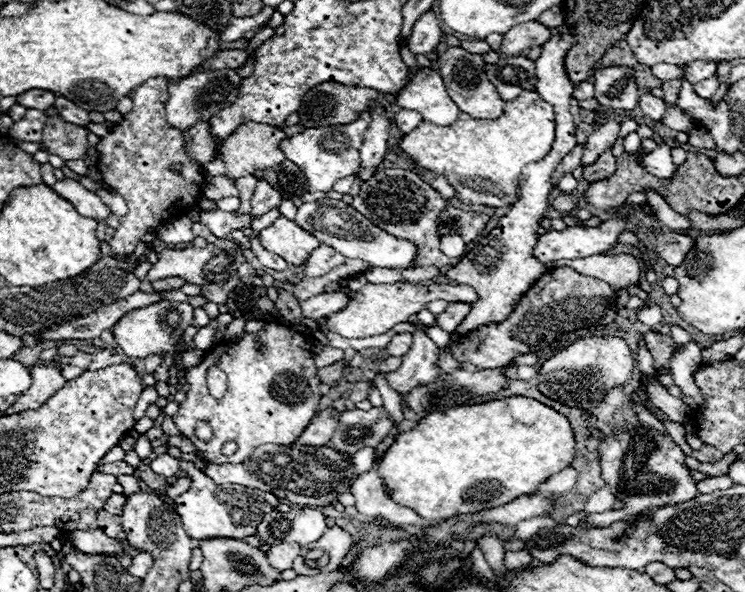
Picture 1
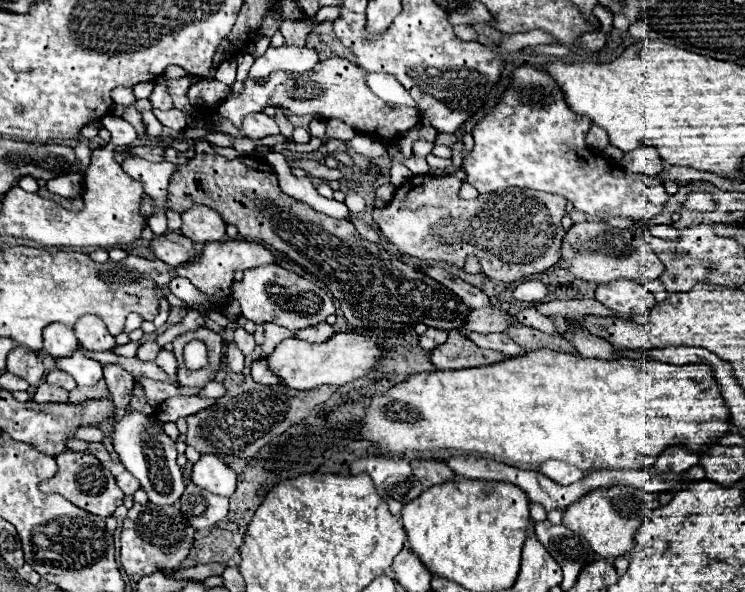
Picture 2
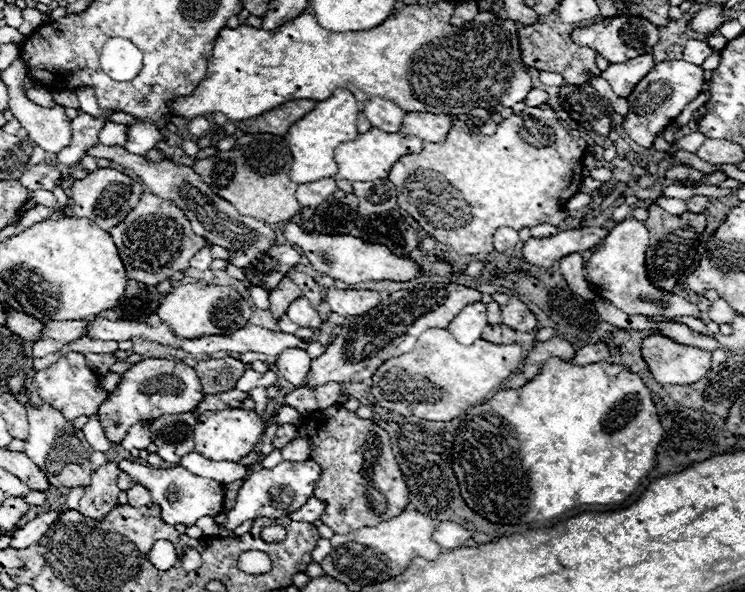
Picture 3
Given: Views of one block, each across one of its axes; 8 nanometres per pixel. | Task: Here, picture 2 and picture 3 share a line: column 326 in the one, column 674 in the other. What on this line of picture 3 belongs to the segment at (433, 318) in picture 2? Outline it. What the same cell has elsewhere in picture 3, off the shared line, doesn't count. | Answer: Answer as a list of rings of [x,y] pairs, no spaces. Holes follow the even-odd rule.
[[[656,204],[648,206],[648,220],[644,222],[650,234],[650,244],[646,250],[646,276],[662,290],[674,290],[678,280],[682,276],[688,276],[696,270],[700,262],[700,252],[696,250],[700,246],[700,236],[706,226],[704,214],[692,214],[684,212],[680,216],[672,216],[658,208]]]

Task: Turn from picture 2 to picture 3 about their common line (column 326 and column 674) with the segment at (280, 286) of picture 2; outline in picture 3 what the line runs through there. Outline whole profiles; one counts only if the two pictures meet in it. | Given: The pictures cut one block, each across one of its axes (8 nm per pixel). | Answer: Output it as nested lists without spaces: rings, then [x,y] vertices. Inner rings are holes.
[[[626,218],[618,222],[608,238],[598,246],[598,250],[592,254],[592,258],[586,262],[586,272],[588,272],[588,282],[596,290],[598,296],[608,298],[614,306],[620,306],[626,314],[642,314],[642,316],[696,316],[700,314],[698,306],[688,302],[686,298],[678,294],[668,294],[646,278],[646,268],[644,268],[644,254],[648,246],[648,230],[642,222],[634,218]]]

